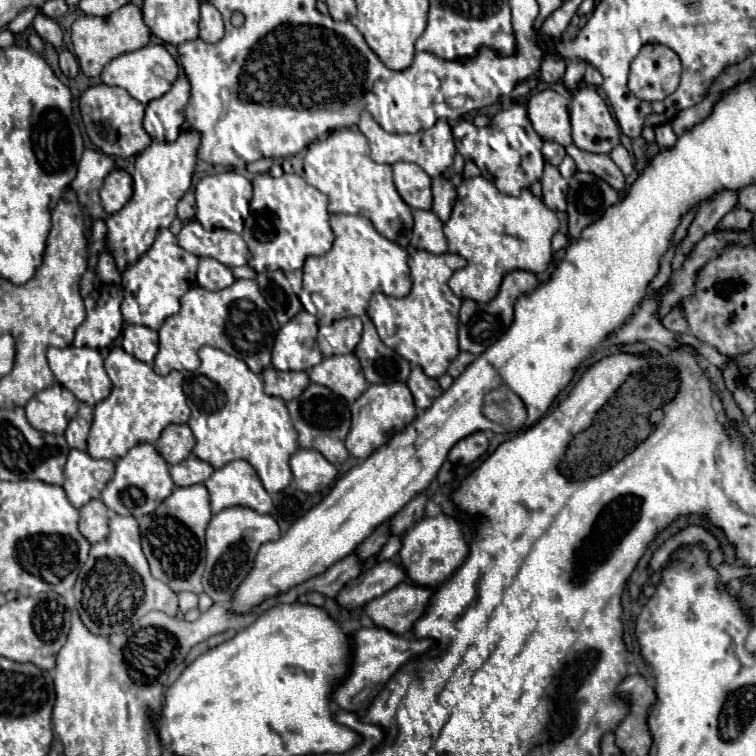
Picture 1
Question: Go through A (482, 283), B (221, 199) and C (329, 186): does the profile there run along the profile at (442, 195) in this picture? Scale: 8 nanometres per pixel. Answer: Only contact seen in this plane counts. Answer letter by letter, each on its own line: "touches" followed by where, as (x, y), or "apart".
A: touches (451, 211)
B: apart
C: apart

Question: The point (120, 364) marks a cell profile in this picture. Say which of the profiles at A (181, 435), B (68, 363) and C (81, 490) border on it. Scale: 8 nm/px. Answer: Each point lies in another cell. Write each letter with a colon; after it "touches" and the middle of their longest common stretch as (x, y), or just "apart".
A: touches (167, 426)
B: touches (109, 379)
C: touches (99, 457)

